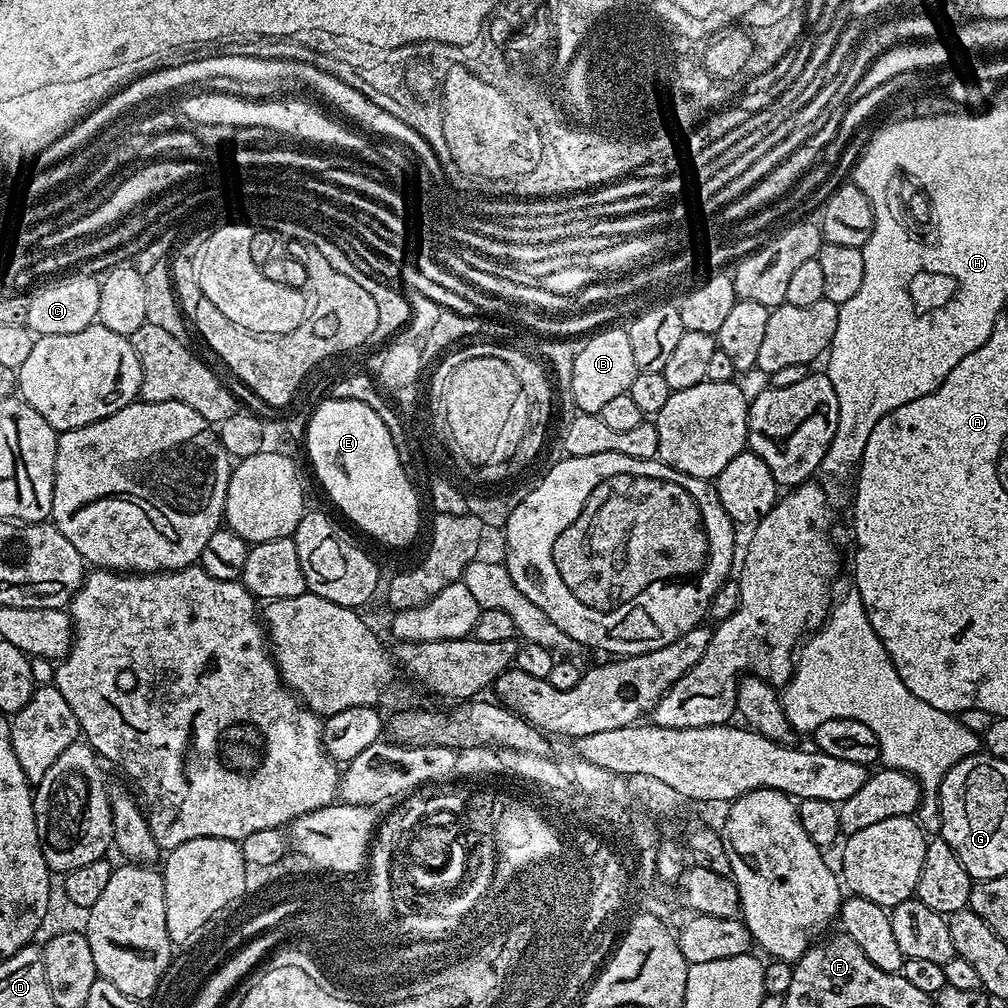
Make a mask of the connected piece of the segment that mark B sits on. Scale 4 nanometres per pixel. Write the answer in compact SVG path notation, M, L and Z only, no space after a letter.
M624 326L601 327L593 331L583 343L582 350L574 358L573 381L570 382L569 390L573 392L573 401L580 412L599 414L606 402L630 390L637 374L634 353L627 327Z

